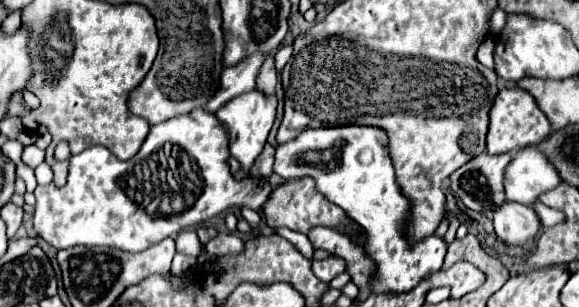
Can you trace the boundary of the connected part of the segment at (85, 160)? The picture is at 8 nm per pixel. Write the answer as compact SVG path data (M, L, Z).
M202 108L152 126L140 152L126 162L118 160L102 146L90 146L70 158L68 182L62 188L48 184L34 190L34 230L56 250L70 246L108 246L126 252L142 252L168 236L176 236L178 232L220 214L226 208L248 207L262 212L262 206L270 196L270 184L258 178L236 182L226 164L228 156L228 136L224 128L214 114L204 112Z

